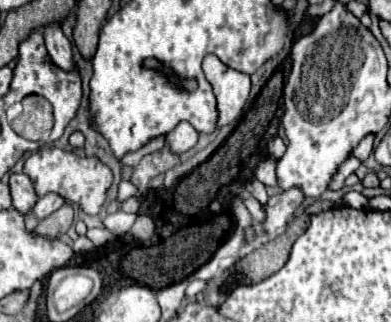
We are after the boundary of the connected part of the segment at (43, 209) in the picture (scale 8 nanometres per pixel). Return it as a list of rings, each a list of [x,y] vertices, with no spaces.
[[[47,193],[47,195],[39,197],[39,201],[37,201],[37,205],[35,205],[33,213],[35,213],[35,217],[37,217],[37,219],[45,219],[45,217],[47,217],[47,215],[51,215],[53,211],[57,211],[63,203],[65,203],[65,201],[63,201],[63,197],[59,197],[57,193]]]

